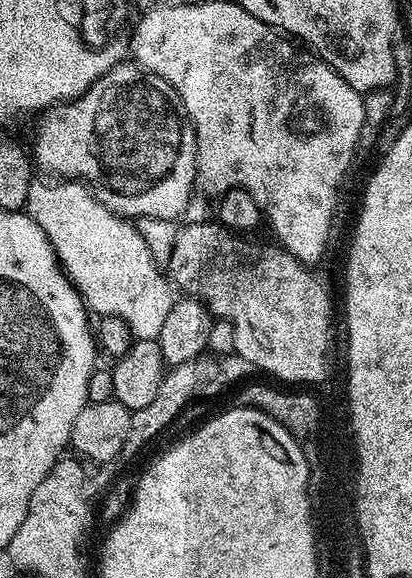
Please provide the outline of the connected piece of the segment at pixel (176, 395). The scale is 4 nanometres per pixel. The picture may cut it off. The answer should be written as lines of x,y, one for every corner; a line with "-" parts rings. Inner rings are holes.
235,353
223,354
221,357
201,357
188,363
171,366
162,378
160,389
156,391
156,396
151,403
148,403
148,407
131,412
122,457
128,459
134,456
144,445
158,436
190,401
212,397
222,392
228,385
238,382
250,373
253,374
253,371
253,365

